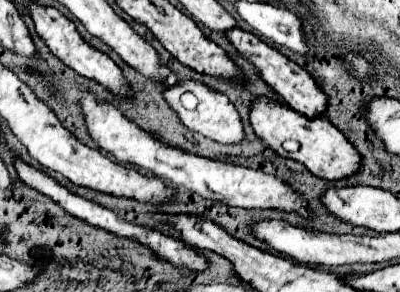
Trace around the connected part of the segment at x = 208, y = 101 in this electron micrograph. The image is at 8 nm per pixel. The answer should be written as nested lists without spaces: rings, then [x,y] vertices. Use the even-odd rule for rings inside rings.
[[[180,81],[178,85],[174,85],[174,87],[170,87],[170,89],[164,89],[164,99],[166,99],[168,105],[178,113],[180,121],[182,121],[188,129],[198,131],[200,135],[204,135],[204,137],[208,137],[208,139],[212,139],[212,141],[224,143],[224,145],[238,145],[238,143],[242,143],[242,139],[244,139],[244,127],[242,127],[242,121],[240,121],[240,115],[238,115],[236,107],[228,101],[226,95],[216,93],[216,91],[212,91],[212,89],[208,89],[206,85],[196,83],[196,81]],[[184,93],[192,93],[192,95],[198,99],[198,107],[196,107],[196,109],[188,111],[188,109],[182,105],[180,97],[182,97]]]

